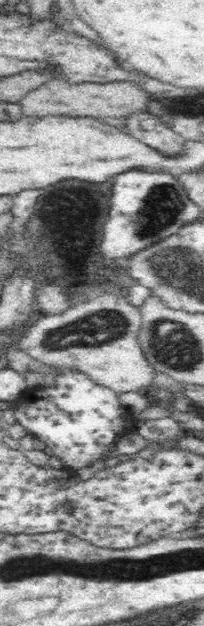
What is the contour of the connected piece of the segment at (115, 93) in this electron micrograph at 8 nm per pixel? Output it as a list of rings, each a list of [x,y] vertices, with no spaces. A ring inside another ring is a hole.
[[[64,78],[51,80],[43,84],[42,88],[26,94],[19,103],[21,111],[26,114],[25,117],[42,118],[42,116],[50,116],[50,114],[64,114],[64,116],[102,118],[102,114],[106,114],[106,116],[114,114],[114,118],[118,118],[118,116],[126,118],[134,110],[146,110],[151,97],[147,90],[142,90],[134,82],[110,82],[110,84],[90,84],[90,82],[68,84],[68,82]]]

